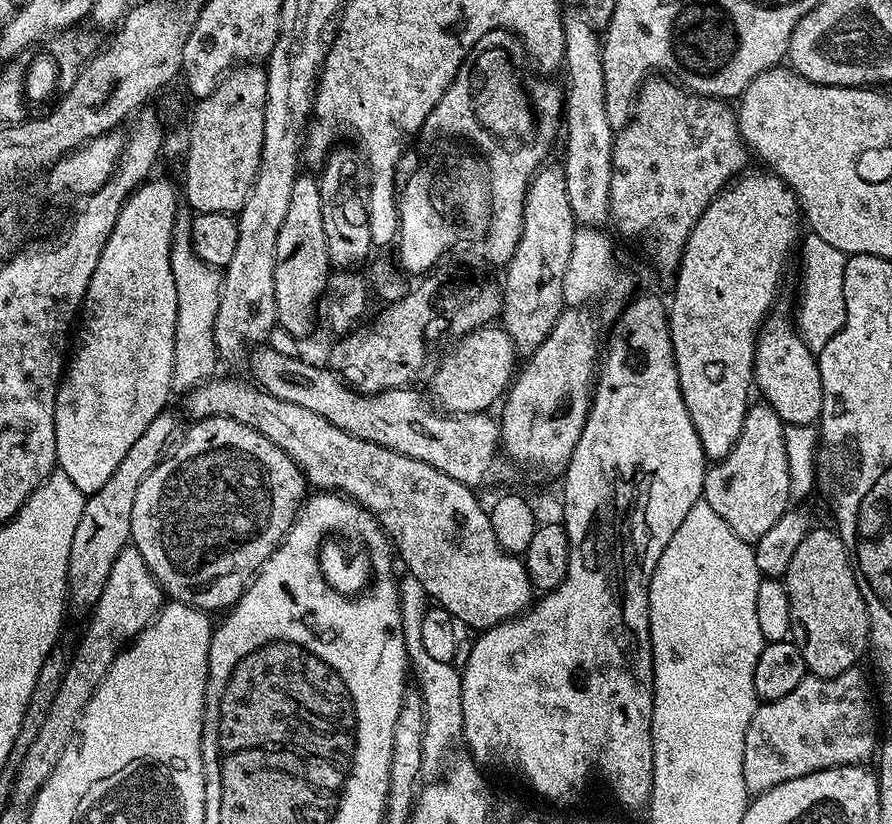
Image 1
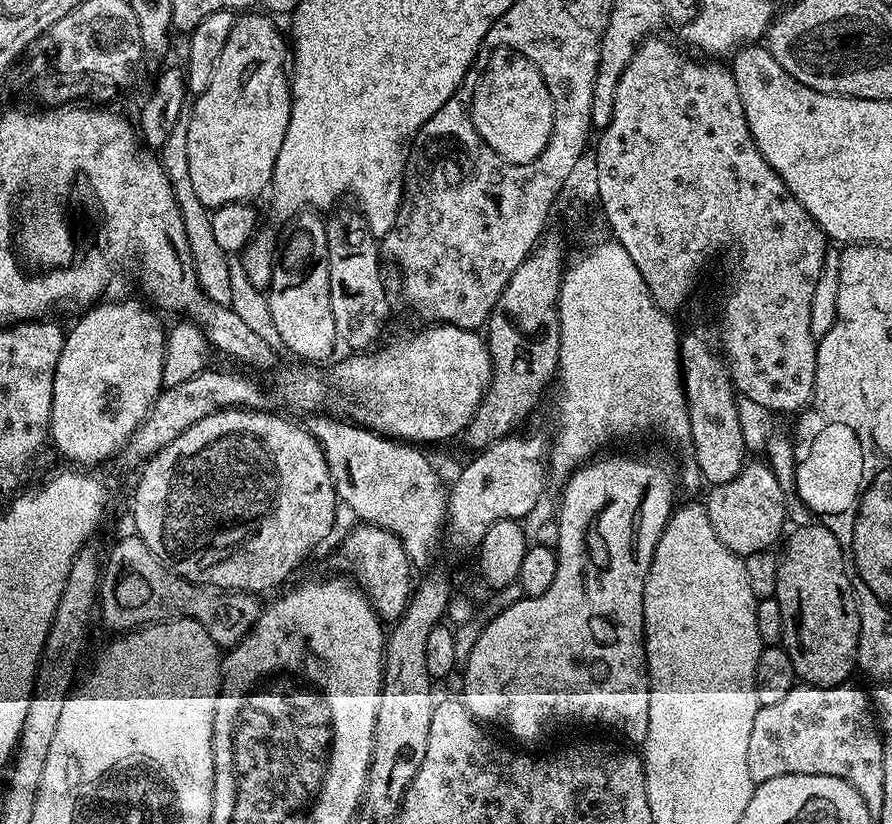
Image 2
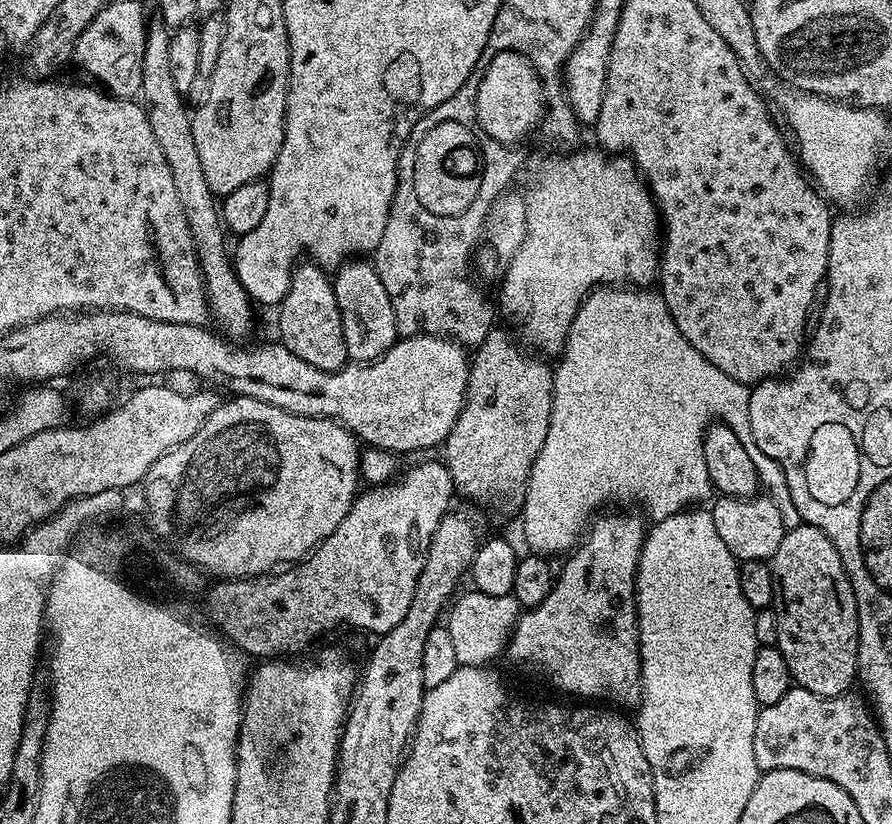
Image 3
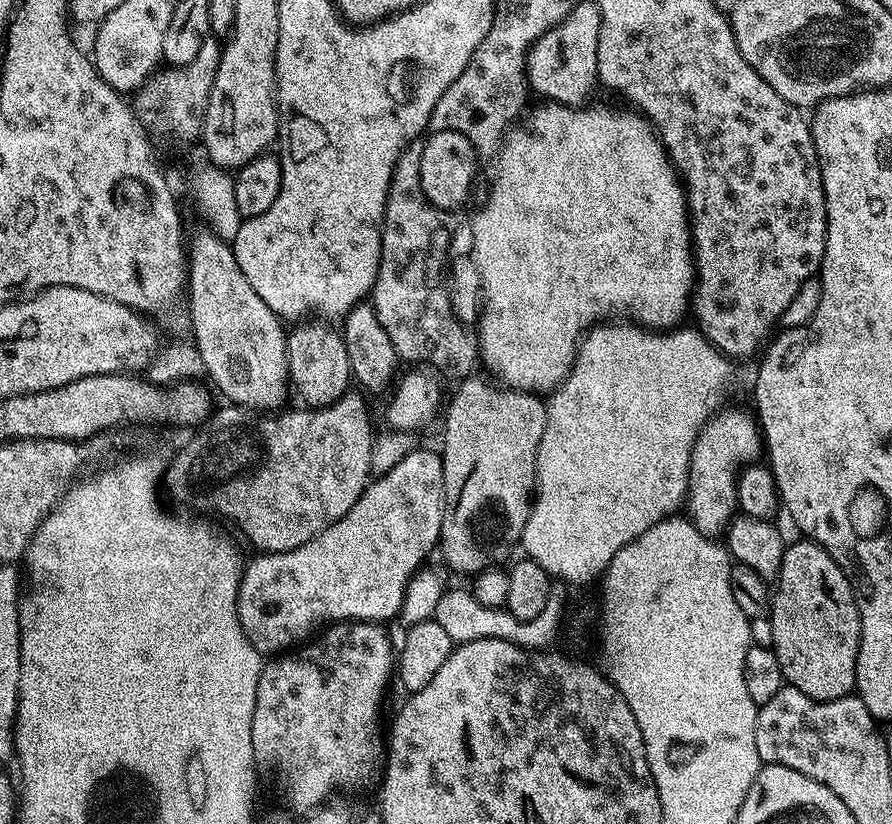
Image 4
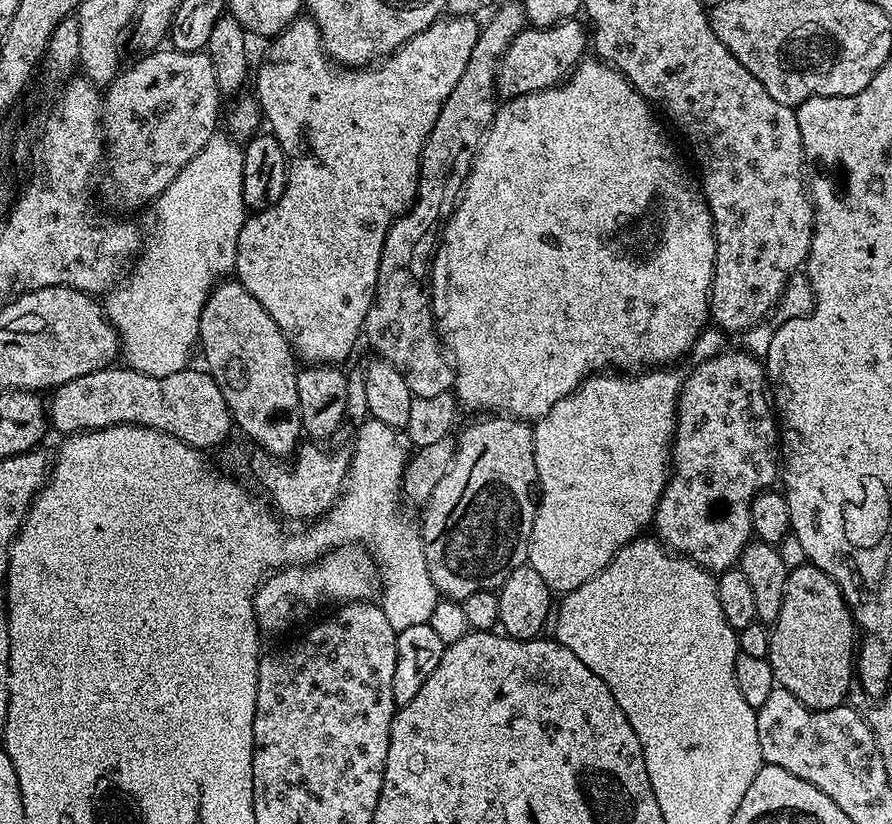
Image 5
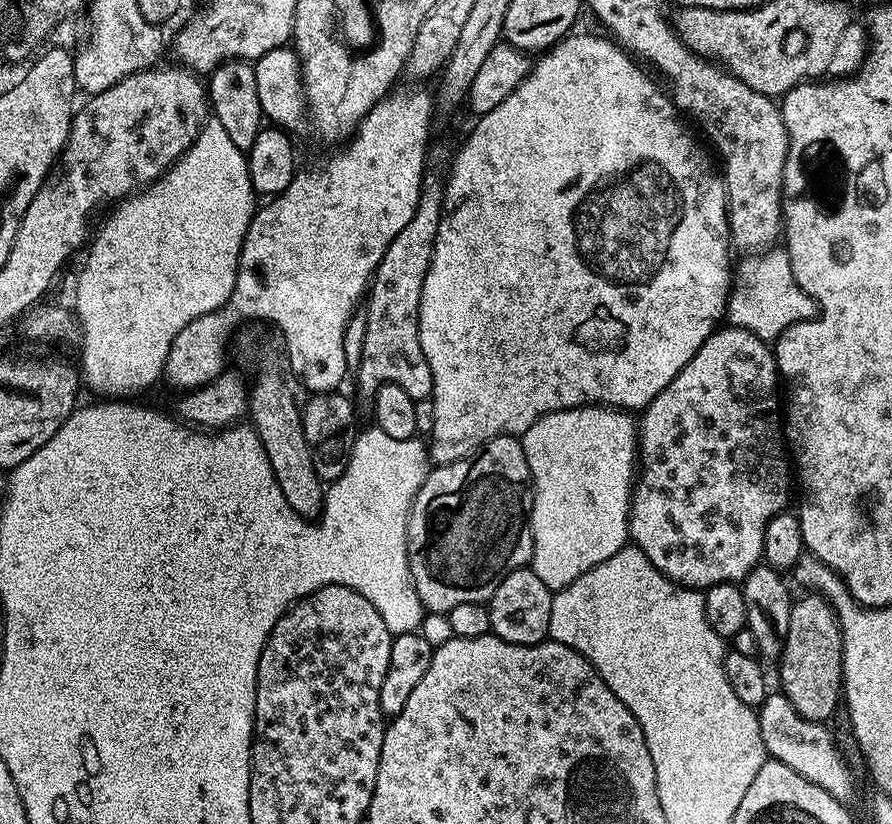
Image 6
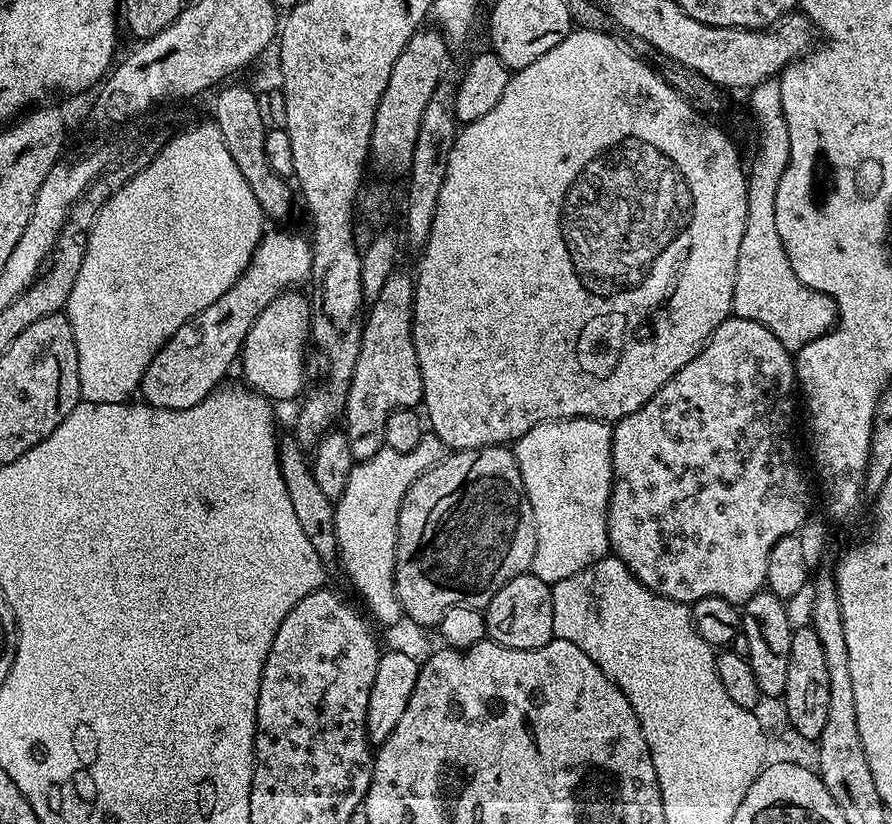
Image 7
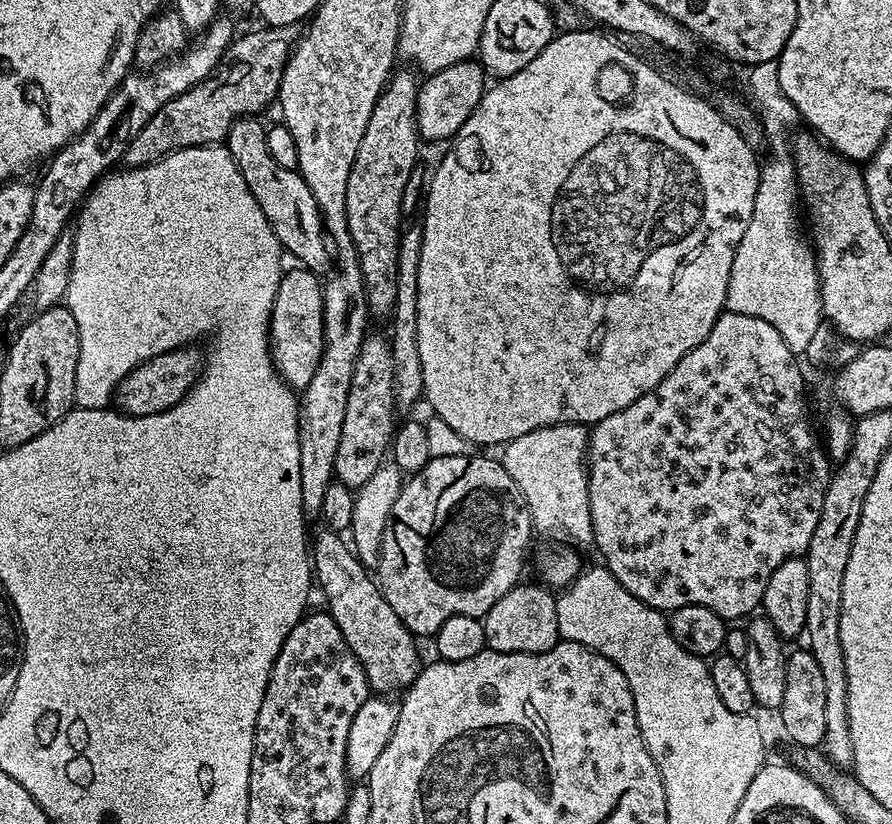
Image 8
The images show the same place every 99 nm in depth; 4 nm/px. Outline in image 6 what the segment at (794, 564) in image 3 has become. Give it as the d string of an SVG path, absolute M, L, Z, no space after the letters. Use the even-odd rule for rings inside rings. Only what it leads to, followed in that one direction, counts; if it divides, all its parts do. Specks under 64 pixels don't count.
M804 594L793 603L790 610L790 622L784 639L784 649L778 661L780 667L779 691L802 714L821 722L831 721L836 707L842 704L844 687L844 643L842 629L832 609L832 603L820 594Z

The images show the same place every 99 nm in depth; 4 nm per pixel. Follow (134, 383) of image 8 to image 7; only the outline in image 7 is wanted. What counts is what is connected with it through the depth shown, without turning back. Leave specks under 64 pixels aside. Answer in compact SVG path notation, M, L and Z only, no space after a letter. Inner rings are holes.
M284 226L273 228L276 229L273 232L272 229L265 231L260 241L256 243L252 260L238 278L238 282L234 282L234 286L230 286L230 290L226 290L226 294L222 294L222 298L218 298L218 302L210 302L210 306L206 306L206 310L194 314L194 318L190 318L185 324L178 326L178 330L174 330L172 337L160 347L160 352L154 354L150 366L146 366L146 374L142 374L138 389L139 395L144 395L141 396L143 403L148 407L186 410L198 406L198 402L205 400L215 388L221 387L228 367L231 364L233 367L237 363L240 349L244 347L244 339L254 318L258 318L258 314L262 314L262 310L266 310L266 306L270 306L270 302L278 293L295 289L303 280L305 283L311 277L311 243L305 237L303 240L296 232L287 232Z

